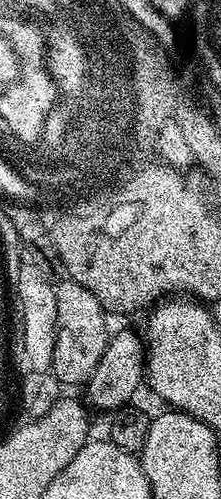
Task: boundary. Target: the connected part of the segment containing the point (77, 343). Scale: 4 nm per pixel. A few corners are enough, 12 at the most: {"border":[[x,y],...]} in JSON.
{"border":[[80,283],[54,285],[54,378],[81,386],[104,355],[108,314]]}

